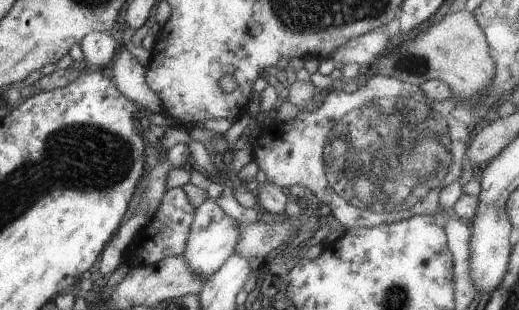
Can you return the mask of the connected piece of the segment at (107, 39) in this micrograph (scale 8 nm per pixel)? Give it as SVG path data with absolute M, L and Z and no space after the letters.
M109 31L88 33L79 42L84 54L84 61L93 69L99 70L110 65L110 60L115 57L116 40Z

